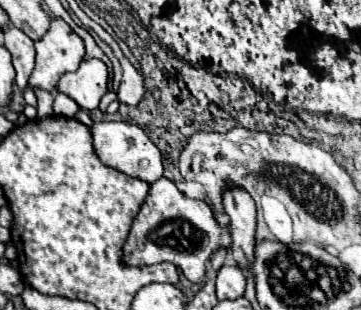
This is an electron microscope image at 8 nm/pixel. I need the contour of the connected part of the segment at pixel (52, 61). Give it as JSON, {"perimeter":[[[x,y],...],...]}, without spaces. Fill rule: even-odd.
{"perimeter":[[[52,18],[48,34],[34,46],[36,68],[30,74],[28,86],[54,94],[58,92],[58,80],[66,72],[78,70],[84,56],[84,42],[62,18]]]}

